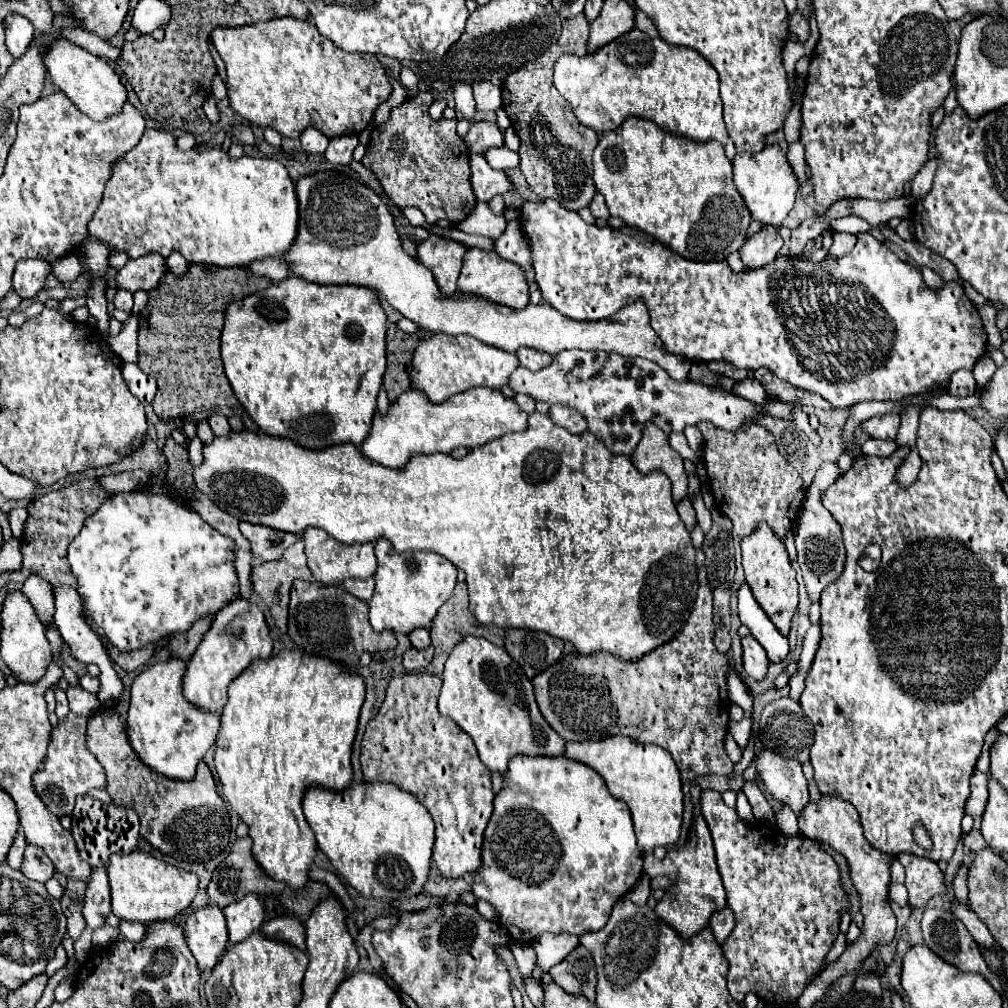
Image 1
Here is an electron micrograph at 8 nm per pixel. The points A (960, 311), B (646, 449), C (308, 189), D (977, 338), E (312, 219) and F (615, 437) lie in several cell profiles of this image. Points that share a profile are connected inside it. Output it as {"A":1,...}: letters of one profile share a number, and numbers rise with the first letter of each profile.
{"A":1,"B":2,"C":3,"D":1,"E":3,"F":4}

